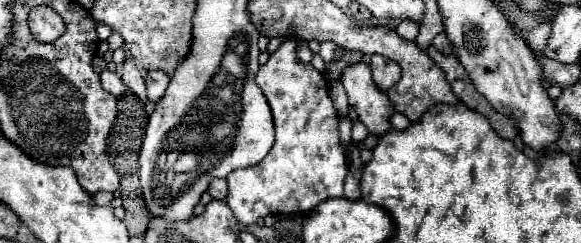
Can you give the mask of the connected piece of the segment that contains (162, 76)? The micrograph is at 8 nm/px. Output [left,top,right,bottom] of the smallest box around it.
[144,70,170,104]

